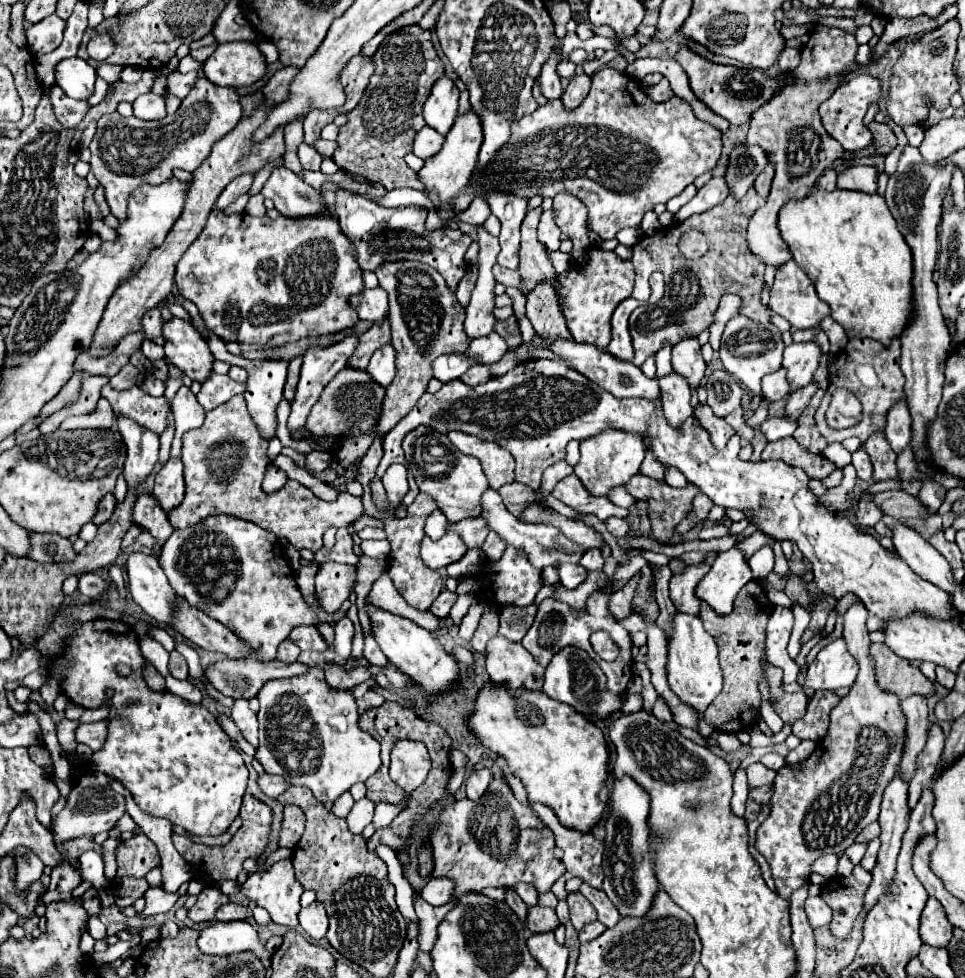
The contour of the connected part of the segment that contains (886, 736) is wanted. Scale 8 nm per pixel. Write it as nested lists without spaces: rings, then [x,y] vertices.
[[[861,602],[851,604],[843,618],[843,638],[851,656],[859,662],[859,676],[845,698],[831,710],[831,728],[827,736],[817,744],[815,752],[801,764],[783,766],[775,778],[775,792],[773,792],[773,808],[767,820],[757,828],[755,848],[765,856],[771,866],[771,874],[775,880],[777,894],[789,898],[793,890],[805,886],[811,876],[811,862],[823,854],[843,854],[847,846],[851,846],[857,834],[879,818],[881,796],[891,776],[895,776],[899,768],[899,760],[903,754],[903,736],[905,736],[905,722],[901,700],[895,694],[879,690],[875,682],[875,660],[869,654],[869,630],[865,626],[867,610]]]

